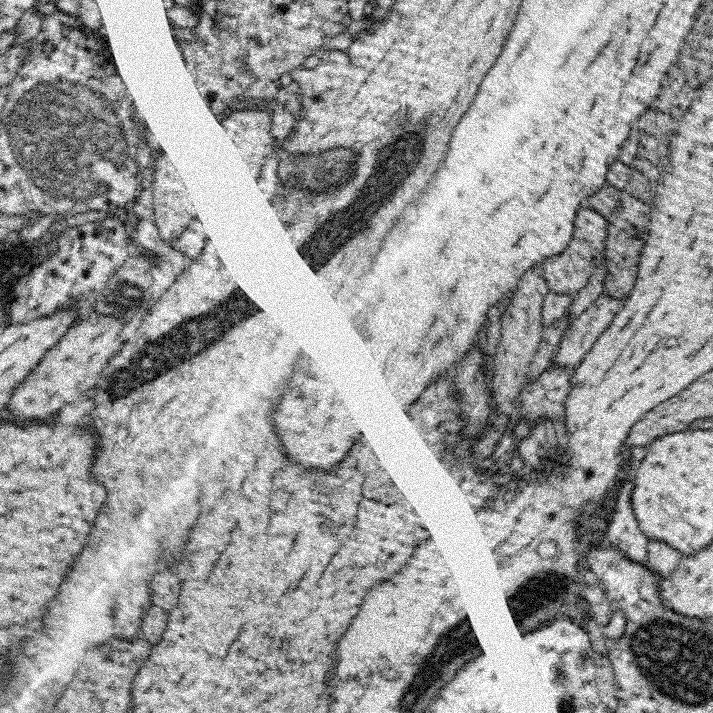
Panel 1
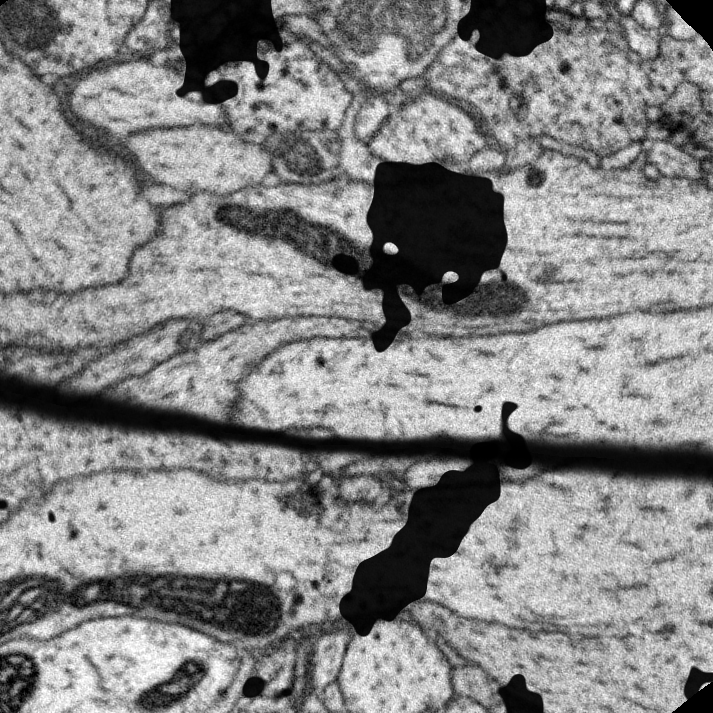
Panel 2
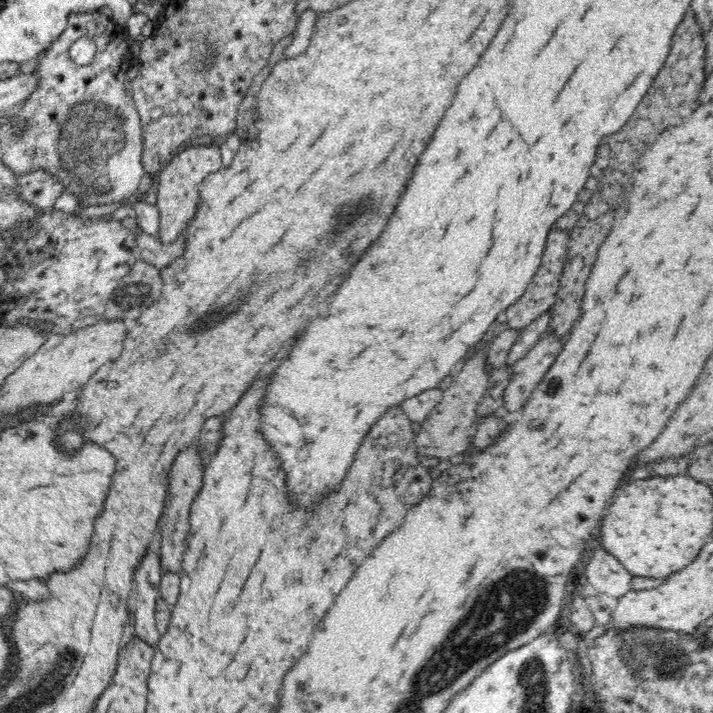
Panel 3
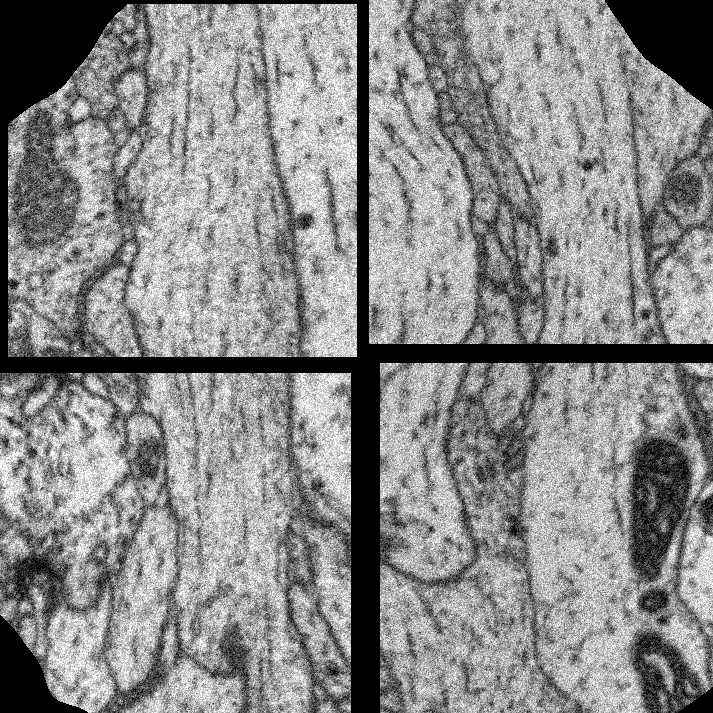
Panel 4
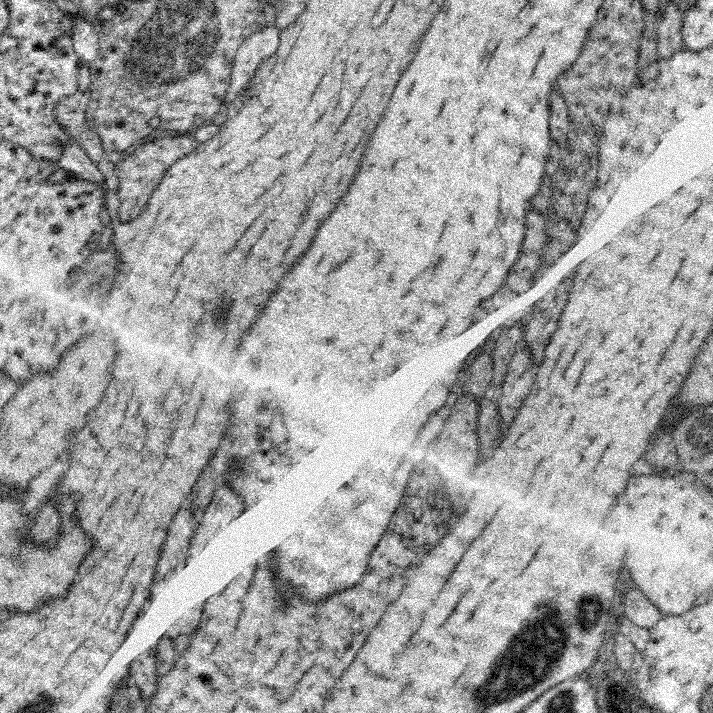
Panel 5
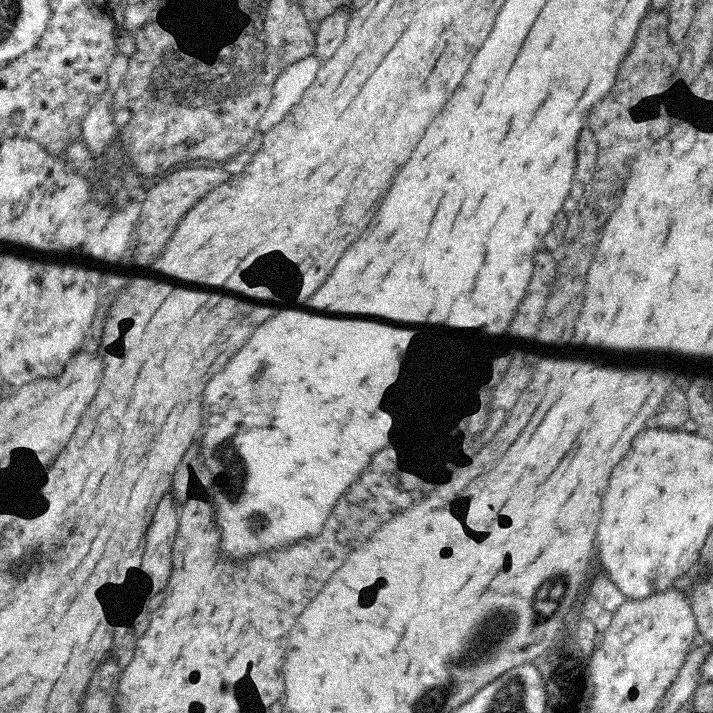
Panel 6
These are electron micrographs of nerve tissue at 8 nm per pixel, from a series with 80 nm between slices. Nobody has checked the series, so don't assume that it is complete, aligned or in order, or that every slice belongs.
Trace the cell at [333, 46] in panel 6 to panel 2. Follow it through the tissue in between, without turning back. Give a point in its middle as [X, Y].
[670, 160]

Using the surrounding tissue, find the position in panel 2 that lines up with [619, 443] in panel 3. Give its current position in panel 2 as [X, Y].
[435, 589]

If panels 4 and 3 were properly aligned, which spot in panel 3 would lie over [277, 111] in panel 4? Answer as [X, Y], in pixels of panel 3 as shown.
[455, 108]

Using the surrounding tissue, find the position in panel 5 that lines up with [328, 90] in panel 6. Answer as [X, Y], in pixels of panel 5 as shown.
[286, 64]

